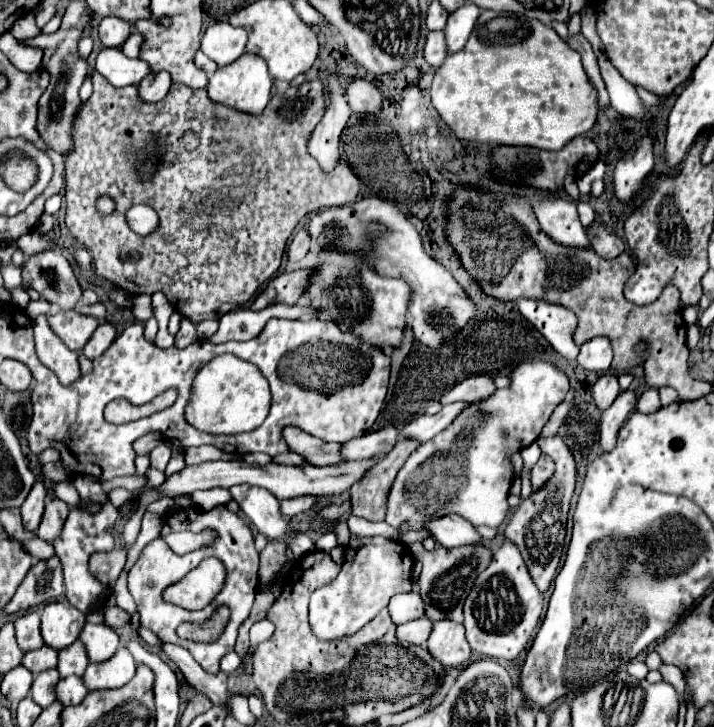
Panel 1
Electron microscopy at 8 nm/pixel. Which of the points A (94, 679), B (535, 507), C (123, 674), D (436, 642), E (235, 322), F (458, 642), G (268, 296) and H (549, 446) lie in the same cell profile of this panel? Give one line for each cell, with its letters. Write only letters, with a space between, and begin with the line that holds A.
A C
B H
D F
E
G

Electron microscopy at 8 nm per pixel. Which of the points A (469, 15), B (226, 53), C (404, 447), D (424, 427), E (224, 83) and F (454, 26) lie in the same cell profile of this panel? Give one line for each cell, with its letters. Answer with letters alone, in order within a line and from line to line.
A F
B
C
D
E

